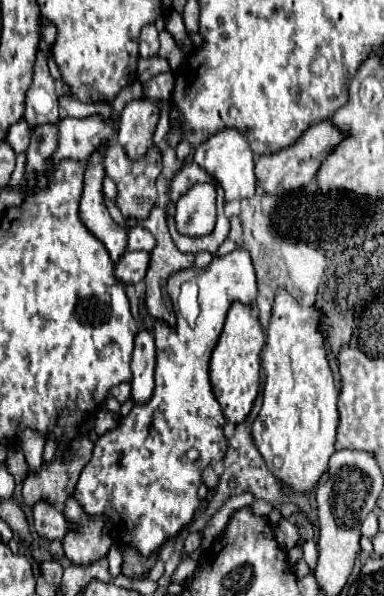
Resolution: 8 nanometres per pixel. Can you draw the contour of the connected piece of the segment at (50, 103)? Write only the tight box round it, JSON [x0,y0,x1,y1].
[23,53,59,127]

